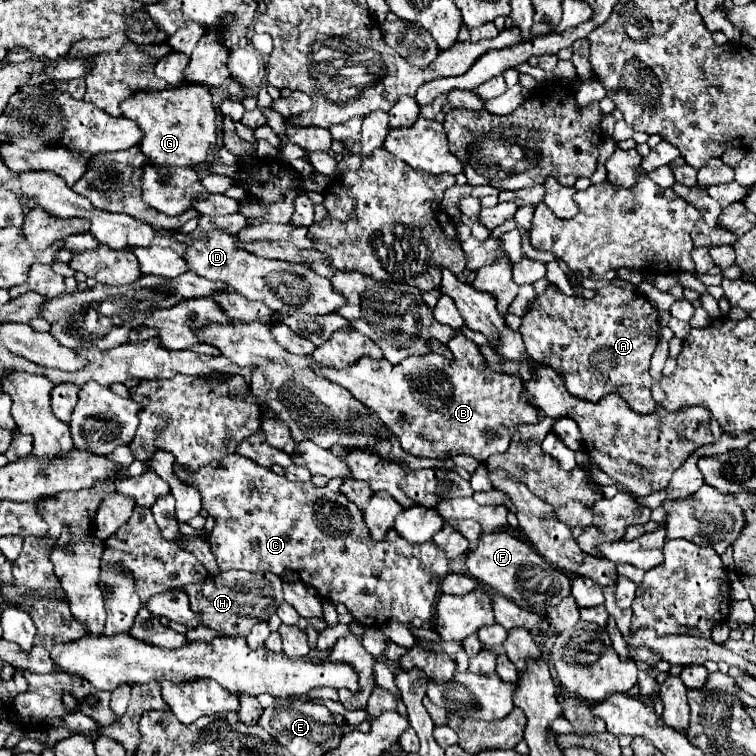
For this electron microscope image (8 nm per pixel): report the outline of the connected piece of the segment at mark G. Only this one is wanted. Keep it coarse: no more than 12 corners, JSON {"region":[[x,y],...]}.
{"region":[[200,84],[138,90],[120,110],[160,166],[198,166],[216,146]]}

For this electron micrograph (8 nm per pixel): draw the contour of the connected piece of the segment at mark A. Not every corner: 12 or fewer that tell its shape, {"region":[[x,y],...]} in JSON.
{"region":[[614,284],[548,286],[522,316],[528,356],[572,396],[650,414],[656,310]]}

